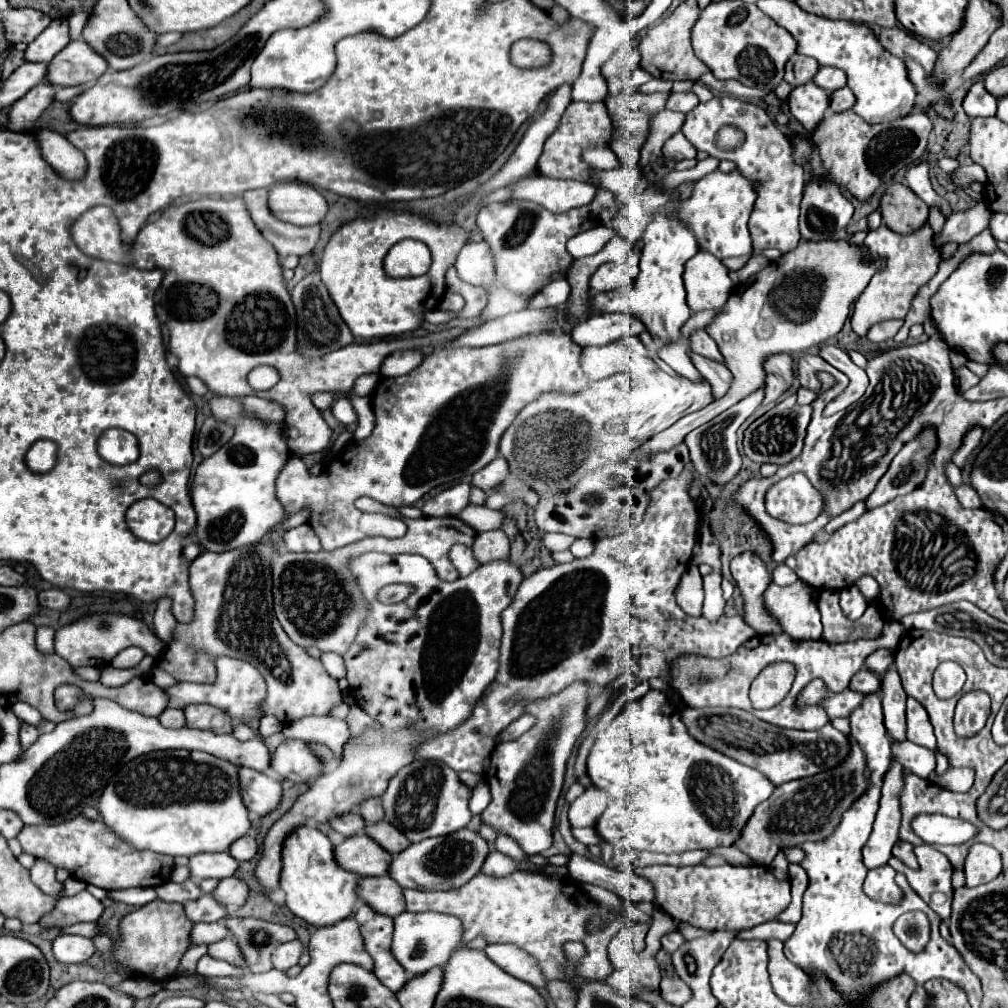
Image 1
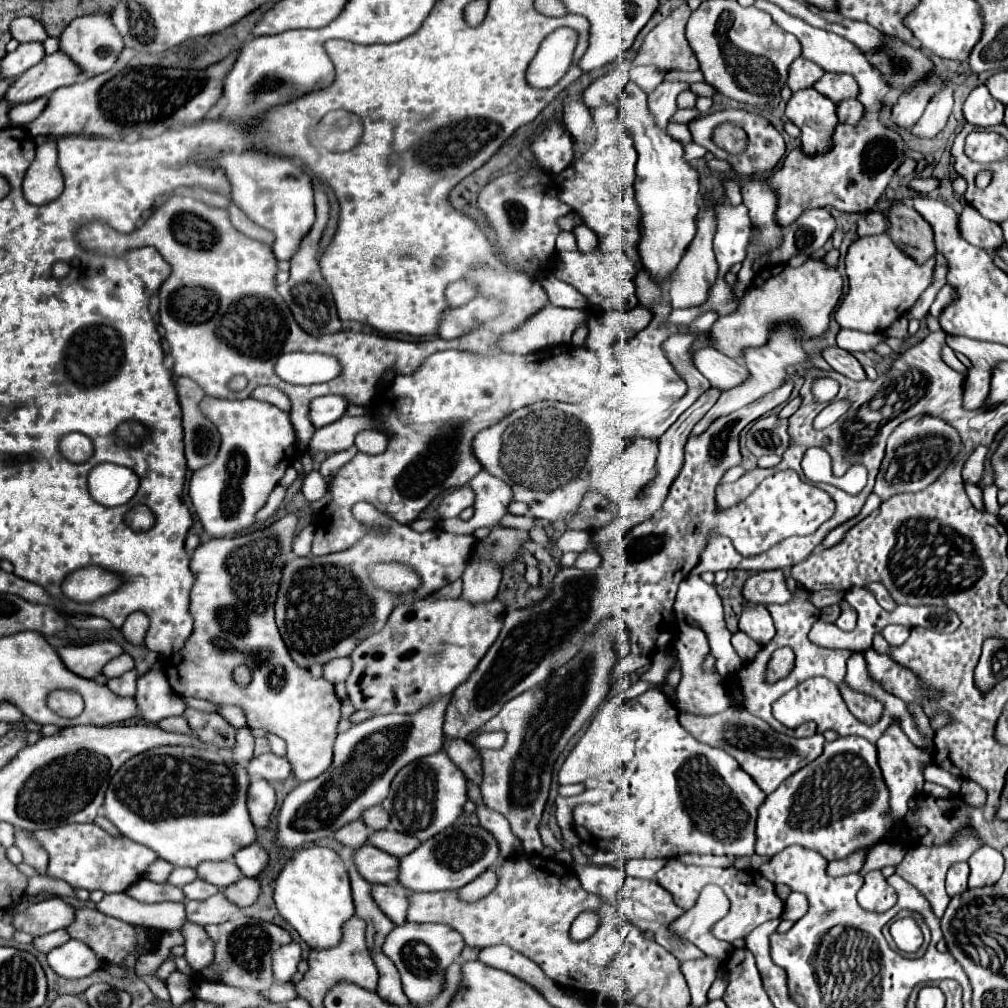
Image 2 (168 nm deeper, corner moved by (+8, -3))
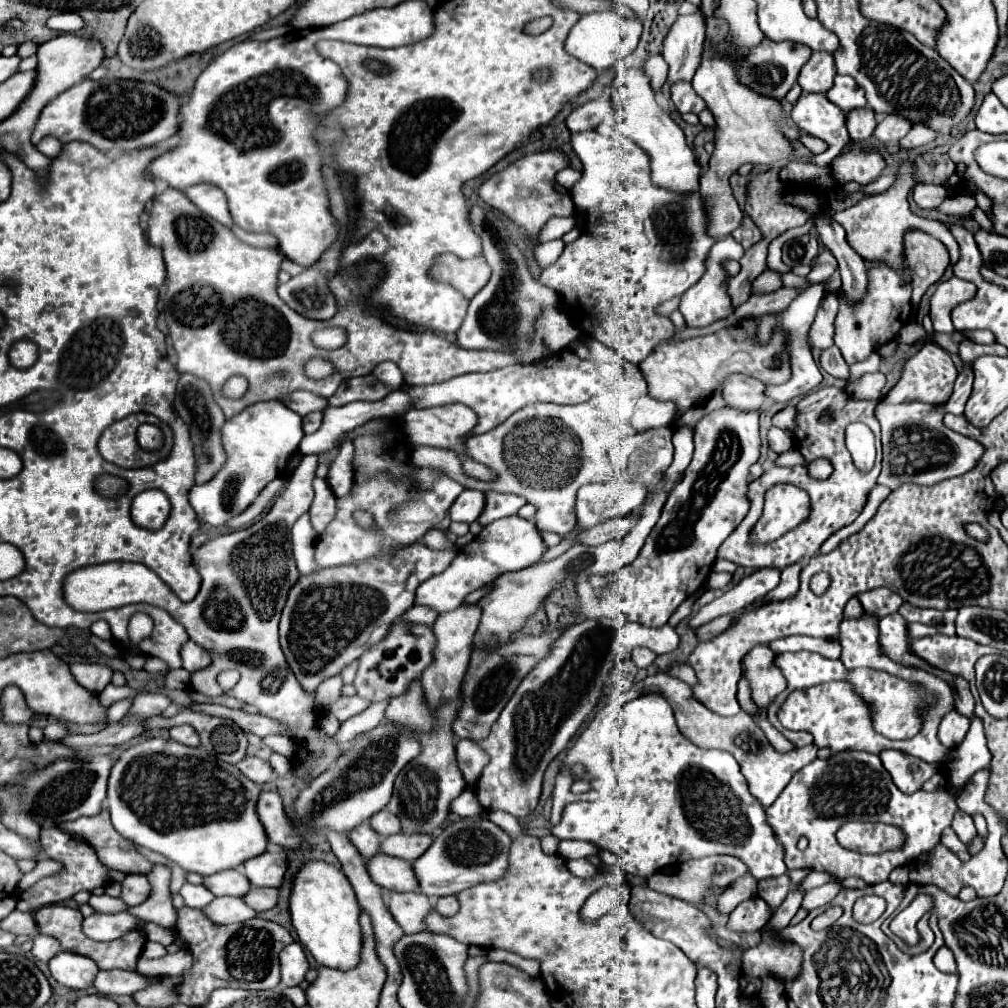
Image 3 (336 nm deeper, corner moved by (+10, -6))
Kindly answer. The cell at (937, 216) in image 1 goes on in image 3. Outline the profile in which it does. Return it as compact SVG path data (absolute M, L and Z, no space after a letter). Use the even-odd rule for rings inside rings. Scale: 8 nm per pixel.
M989 330L960 331L960 333L975 343L992 344L995 342L995 337Z

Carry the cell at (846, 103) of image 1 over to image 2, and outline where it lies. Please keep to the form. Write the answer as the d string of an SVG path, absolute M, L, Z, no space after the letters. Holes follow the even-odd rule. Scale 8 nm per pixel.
M857 100L839 102L837 104L837 116L839 116L839 122L843 122L843 124L857 124L859 118L863 116L863 104Z

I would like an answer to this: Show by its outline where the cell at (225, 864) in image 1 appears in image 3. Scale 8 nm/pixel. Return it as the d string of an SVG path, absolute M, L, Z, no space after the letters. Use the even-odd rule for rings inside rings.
M229 869L229 871L221 871L215 875L205 877L203 885L215 895L215 897L245 897L245 893L249 893L249 889L253 887L251 881L239 871L239 869Z

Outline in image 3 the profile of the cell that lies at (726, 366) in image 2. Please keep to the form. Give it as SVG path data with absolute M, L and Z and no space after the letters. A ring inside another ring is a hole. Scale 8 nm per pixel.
M733 375L723 385L723 397L729 401L729 405L741 409L741 411L765 411L769 405L765 397L765 385L753 377L745 375Z

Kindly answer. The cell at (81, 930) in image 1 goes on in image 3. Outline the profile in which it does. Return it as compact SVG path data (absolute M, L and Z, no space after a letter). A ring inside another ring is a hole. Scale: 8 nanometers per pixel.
M35 935L35 939L33 939L33 949L31 949L31 953L35 955L35 959L39 959L39 961L49 961L51 957L55 957L57 953L61 951L61 945L59 945L59 941L57 939L53 939L53 937L47 937L47 935Z

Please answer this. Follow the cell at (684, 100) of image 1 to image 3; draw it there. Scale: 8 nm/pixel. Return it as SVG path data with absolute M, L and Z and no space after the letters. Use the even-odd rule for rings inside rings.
M677 81L671 85L671 101L675 103L677 111L683 113L701 113L707 105L705 101L693 91L691 83L687 81Z

